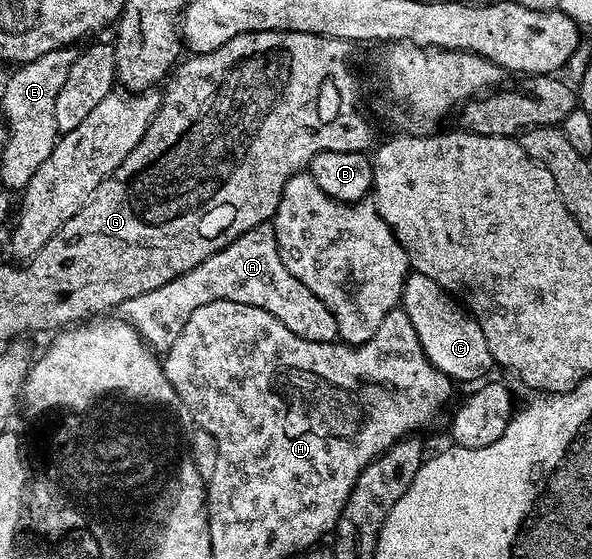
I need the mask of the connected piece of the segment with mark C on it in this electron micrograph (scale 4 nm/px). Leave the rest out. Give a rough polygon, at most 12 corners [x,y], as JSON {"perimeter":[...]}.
{"perimeter":[[424,273],[400,298],[427,359],[452,381],[494,367],[475,318]]}

